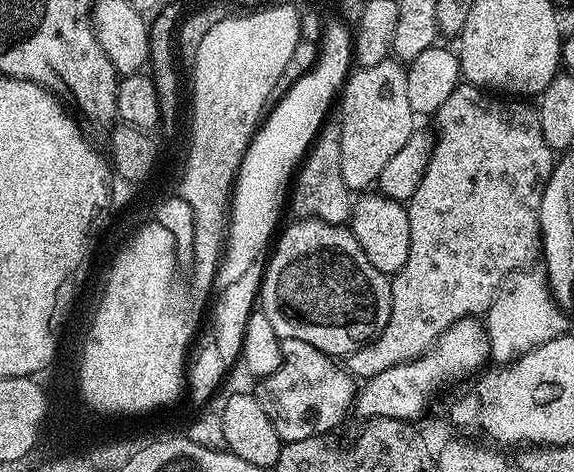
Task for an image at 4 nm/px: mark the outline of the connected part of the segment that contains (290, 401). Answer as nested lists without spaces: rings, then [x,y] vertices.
[[[281,340],[282,360],[279,368],[265,380],[264,402],[270,412],[270,419],[276,425],[276,433],[283,443],[304,441],[317,435],[329,436],[333,427],[338,427],[352,411],[356,403],[356,380],[341,362],[335,361],[320,349],[308,345],[308,341]]]

